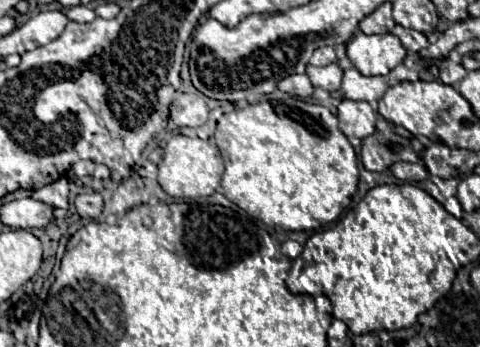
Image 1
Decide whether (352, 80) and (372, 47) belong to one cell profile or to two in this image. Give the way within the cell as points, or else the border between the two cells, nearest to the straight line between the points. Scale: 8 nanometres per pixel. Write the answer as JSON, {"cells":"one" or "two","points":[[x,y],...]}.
{"cells":"two","points":[[353,67],[355,68],[355,70],[358,70],[363,76],[386,76],[395,71]]}

